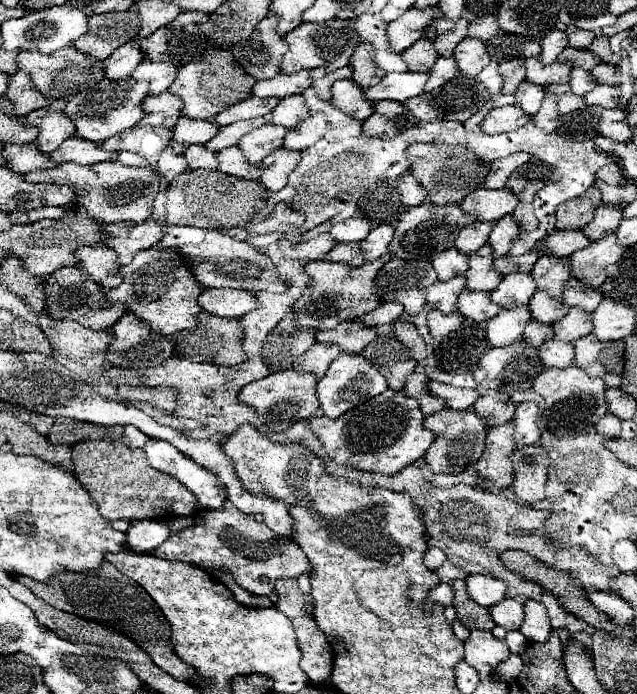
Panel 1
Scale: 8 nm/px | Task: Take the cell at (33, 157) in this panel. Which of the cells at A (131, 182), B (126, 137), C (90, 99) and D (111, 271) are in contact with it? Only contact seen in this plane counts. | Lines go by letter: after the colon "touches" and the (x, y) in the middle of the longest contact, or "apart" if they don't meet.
A: touches (38, 169)
B: apart
C: apart
D: apart

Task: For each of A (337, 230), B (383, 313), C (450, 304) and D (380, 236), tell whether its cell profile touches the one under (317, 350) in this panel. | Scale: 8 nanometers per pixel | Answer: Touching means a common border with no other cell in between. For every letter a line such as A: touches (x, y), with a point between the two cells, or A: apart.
A: apart
B: apart
C: apart
D: apart

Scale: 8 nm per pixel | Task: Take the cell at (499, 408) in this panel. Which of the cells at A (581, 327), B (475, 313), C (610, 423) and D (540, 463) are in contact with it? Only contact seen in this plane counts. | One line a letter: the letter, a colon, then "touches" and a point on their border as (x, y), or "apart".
A: apart
B: apart
C: apart
D: apart

